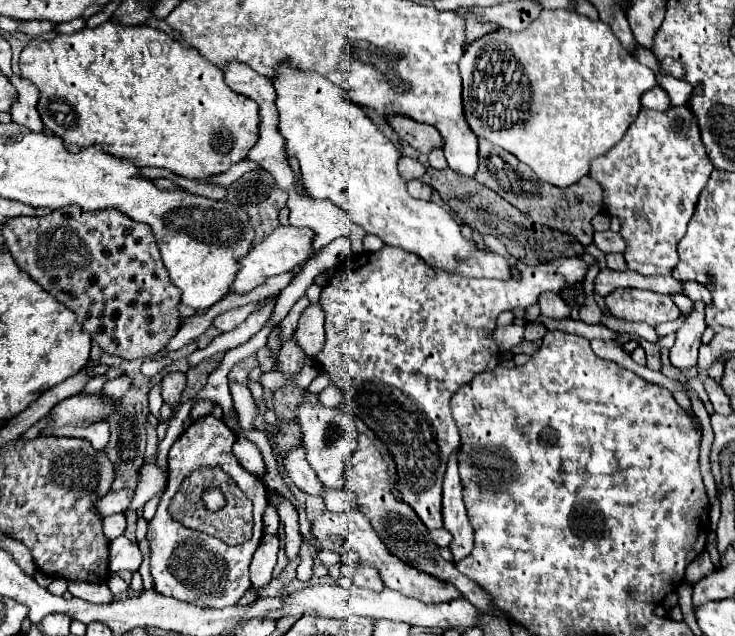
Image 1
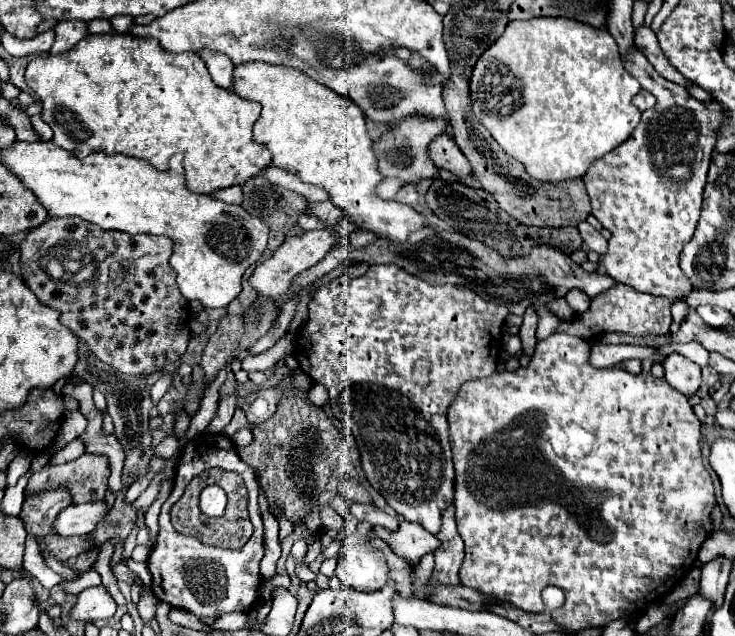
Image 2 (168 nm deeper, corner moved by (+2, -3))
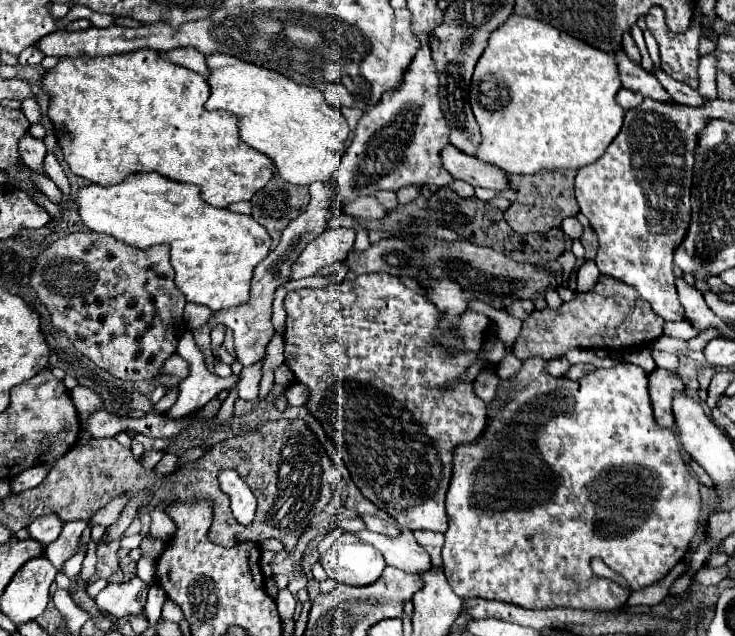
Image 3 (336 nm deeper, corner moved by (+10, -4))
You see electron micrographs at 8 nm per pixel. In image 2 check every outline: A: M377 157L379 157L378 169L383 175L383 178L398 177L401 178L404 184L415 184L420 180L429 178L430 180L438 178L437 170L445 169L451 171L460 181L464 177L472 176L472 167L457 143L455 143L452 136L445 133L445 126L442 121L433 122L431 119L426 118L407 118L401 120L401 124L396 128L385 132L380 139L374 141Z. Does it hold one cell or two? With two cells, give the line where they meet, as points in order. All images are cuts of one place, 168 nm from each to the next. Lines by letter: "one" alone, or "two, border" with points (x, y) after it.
A: two, border (444, 132), (438, 133), (427, 144), (428, 157), (438, 167)

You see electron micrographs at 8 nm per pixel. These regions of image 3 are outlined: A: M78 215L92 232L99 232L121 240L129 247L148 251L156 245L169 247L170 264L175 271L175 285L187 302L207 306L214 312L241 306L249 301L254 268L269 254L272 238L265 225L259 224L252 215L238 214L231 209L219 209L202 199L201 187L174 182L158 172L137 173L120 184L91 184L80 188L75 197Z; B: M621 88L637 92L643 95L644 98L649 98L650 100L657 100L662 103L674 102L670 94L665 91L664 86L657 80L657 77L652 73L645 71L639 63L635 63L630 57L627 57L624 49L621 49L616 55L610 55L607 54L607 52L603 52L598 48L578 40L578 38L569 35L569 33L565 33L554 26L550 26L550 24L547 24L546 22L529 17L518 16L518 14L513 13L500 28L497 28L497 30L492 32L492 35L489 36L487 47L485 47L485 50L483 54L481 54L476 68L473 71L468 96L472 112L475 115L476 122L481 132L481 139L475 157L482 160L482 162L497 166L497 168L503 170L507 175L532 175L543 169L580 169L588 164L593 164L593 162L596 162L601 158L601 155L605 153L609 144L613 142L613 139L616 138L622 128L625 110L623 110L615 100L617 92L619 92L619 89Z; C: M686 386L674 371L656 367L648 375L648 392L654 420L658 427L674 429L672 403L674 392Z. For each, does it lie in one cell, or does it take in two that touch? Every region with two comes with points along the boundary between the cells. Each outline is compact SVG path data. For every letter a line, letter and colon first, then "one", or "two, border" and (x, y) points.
A: one
B: two, border (614, 55), (617, 75), (622, 87)
C: one

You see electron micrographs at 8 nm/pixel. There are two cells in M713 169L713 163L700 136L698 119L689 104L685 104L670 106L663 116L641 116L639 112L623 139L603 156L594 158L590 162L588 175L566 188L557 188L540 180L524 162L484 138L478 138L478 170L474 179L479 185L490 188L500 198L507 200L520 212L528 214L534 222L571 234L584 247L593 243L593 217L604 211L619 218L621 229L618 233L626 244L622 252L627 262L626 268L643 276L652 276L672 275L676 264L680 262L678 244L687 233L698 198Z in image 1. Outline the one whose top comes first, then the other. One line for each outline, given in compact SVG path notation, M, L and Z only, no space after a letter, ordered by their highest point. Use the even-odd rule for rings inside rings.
M689 104L672 105L663 116L641 116L639 112L623 139L603 156L590 162L588 175L603 189L604 212L621 222L618 233L625 240L626 248L622 254L628 270L643 276L672 275L680 262L678 244L687 233L698 198L713 169L700 136L698 119Z
M478 138L478 170L475 180L479 185L490 188L515 206L520 212L528 214L534 222L574 236L582 246L593 243L594 229L591 219L604 211L603 189L591 176L585 175L575 184L566 188L557 188L540 180L524 162L513 154L492 144L490 140Z

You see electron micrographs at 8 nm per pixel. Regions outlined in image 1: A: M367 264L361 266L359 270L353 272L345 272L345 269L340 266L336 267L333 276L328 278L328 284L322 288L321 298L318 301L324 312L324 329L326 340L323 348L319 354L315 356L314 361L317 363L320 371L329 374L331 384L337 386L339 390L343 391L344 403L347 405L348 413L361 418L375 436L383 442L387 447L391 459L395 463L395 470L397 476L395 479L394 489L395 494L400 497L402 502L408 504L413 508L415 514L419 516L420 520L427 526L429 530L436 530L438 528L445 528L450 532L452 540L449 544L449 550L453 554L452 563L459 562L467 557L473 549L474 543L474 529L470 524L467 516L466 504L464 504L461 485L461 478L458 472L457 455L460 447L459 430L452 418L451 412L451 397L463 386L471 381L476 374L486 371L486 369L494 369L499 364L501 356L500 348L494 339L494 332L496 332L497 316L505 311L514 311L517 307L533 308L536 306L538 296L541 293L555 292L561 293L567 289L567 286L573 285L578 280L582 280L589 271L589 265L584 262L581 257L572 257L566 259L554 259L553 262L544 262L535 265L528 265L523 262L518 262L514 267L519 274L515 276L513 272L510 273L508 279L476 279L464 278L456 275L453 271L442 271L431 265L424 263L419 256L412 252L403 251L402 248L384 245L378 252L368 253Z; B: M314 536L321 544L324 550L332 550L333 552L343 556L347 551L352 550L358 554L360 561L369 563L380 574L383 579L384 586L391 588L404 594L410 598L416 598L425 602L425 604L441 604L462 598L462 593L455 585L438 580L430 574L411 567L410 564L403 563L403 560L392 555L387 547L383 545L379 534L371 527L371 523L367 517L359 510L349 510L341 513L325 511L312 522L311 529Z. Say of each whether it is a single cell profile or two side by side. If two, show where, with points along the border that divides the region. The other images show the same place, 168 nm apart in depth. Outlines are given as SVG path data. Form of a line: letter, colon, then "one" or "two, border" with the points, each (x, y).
A: two, border (455, 454), (446, 463), (441, 484), (441, 519), (443, 527)
B: one

